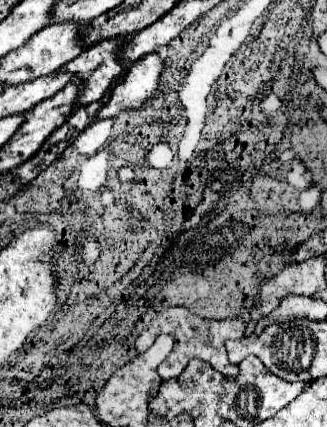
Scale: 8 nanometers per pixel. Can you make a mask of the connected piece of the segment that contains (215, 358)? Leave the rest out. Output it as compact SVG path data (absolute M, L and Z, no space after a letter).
M167 308L163 310L161 314L157 314L157 318L149 324L149 328L145 332L139 334L137 342L135 342L135 348L137 352L145 352L151 342L161 334L171 334L175 338L175 344L173 344L173 350L171 354L159 364L157 372L163 380L169 380L169 378L175 378L183 372L183 366L187 366L187 362L191 358L201 358L205 362L209 362L217 372L221 372L223 376L237 376L239 374L239 368L235 364L231 364L227 360L227 354L225 354L225 340L229 338L241 338L245 334L245 322L239 320L239 318L229 318L229 320L205 320L201 316L195 316L191 314L187 308Z

